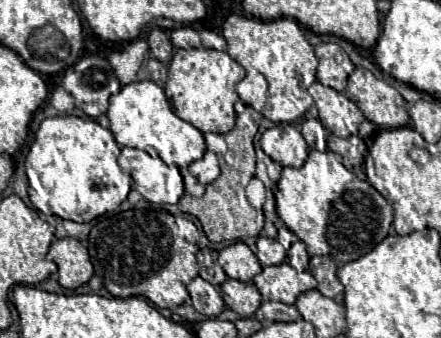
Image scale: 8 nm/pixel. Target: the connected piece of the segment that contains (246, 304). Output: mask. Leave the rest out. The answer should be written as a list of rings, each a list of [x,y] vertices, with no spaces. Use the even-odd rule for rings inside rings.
[[[227,279],[221,285],[221,295],[225,305],[235,313],[239,313],[241,317],[251,317],[261,305],[261,293],[253,283]]]

